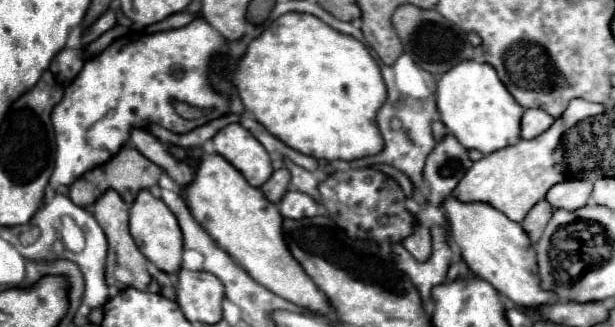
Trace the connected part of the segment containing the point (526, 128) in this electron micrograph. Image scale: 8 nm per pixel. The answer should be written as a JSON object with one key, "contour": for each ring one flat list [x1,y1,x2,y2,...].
{"contour":[[526,109,522,115,520,137,522,139,534,139,540,133,544,133,552,123,554,123,554,117,544,113,542,109]]}

